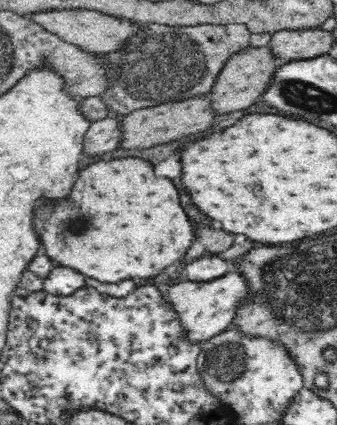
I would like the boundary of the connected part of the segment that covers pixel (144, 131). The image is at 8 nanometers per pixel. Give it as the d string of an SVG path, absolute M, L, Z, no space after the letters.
M212 91L195 94L185 98L157 102L155 105L145 108L137 108L124 115L121 121L123 129L123 142L125 148L149 148L155 144L169 142L177 136L195 134L199 130L205 130L215 120L215 105L212 104Z

